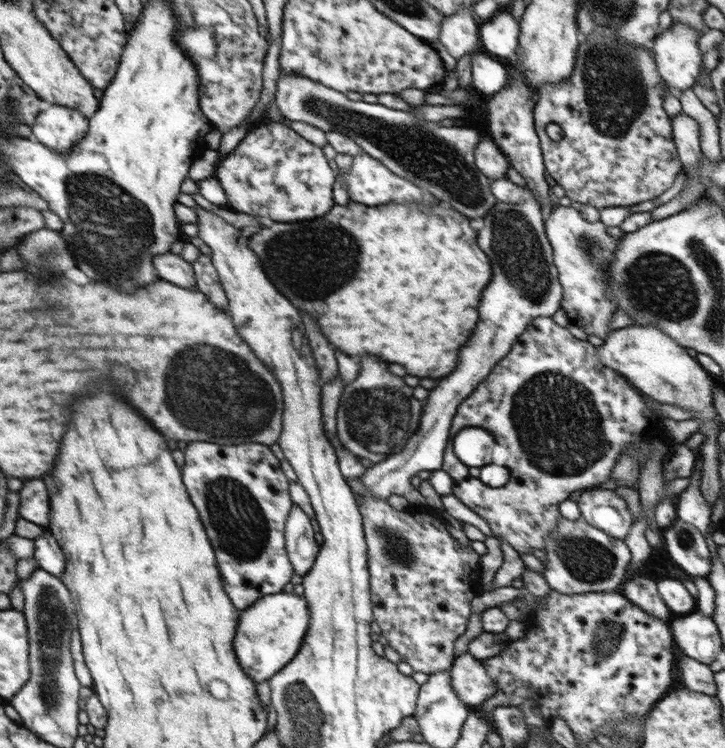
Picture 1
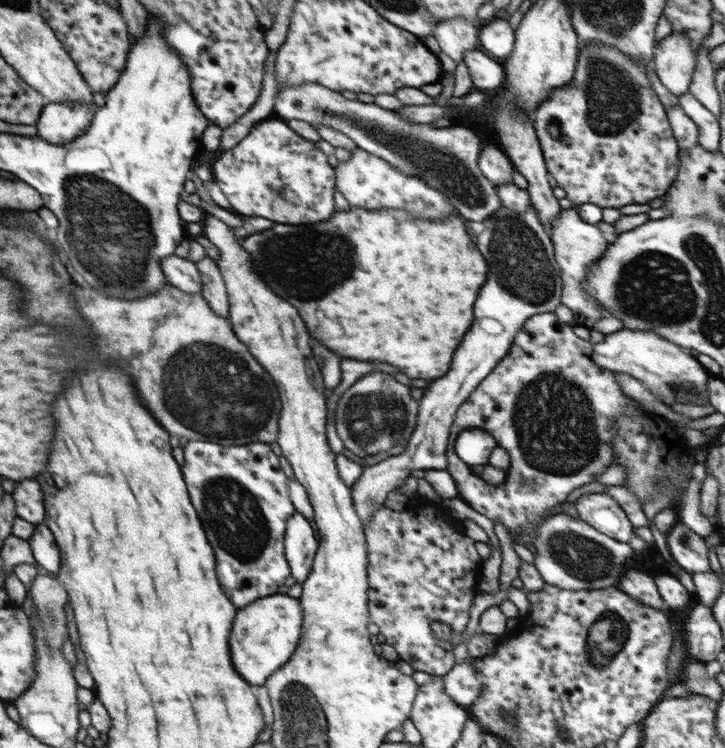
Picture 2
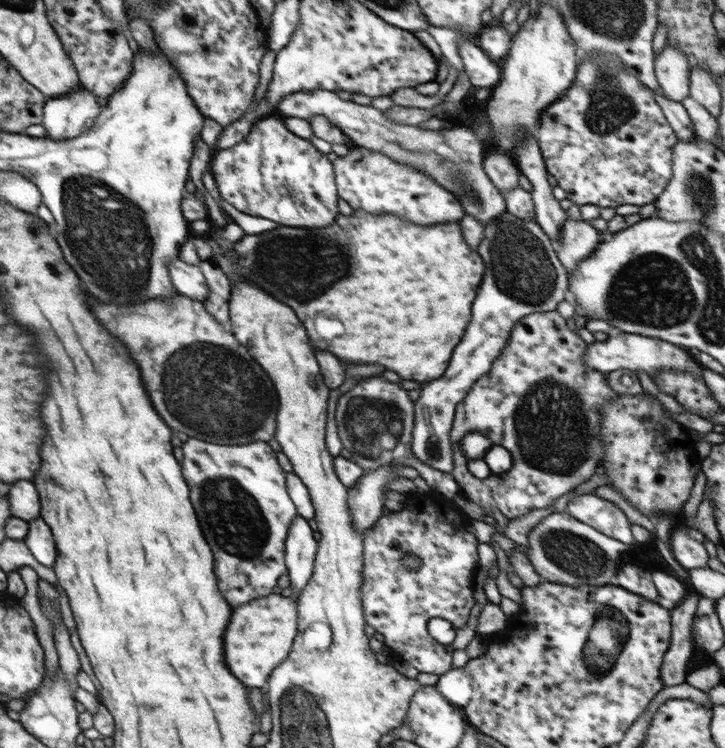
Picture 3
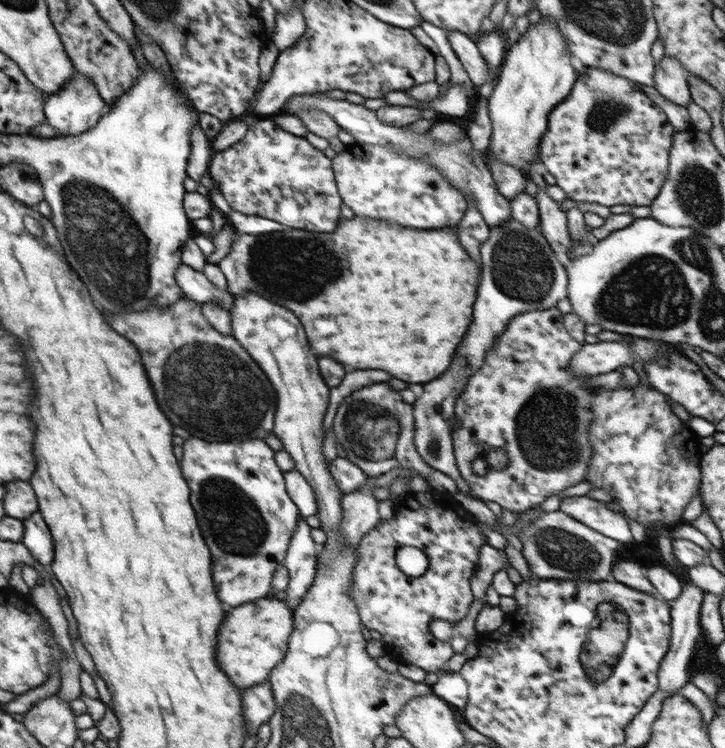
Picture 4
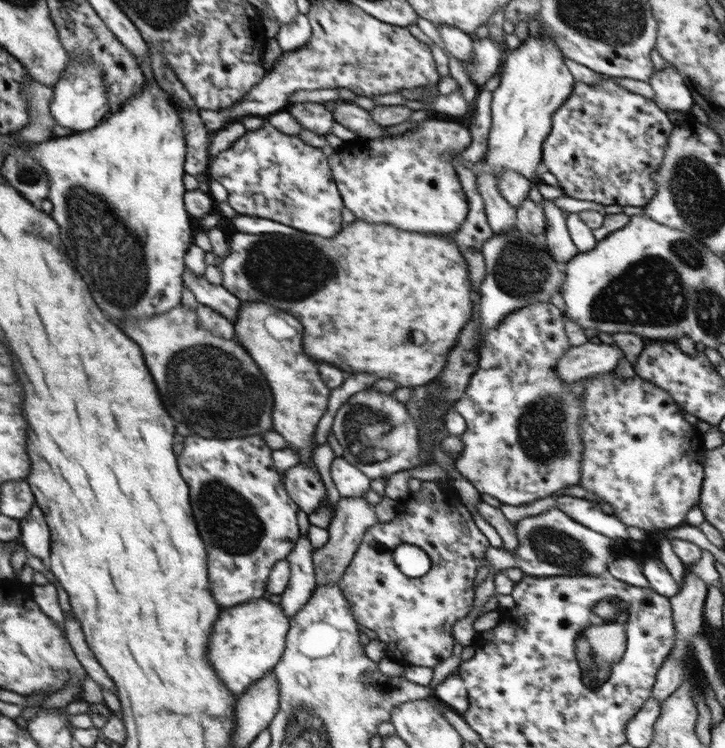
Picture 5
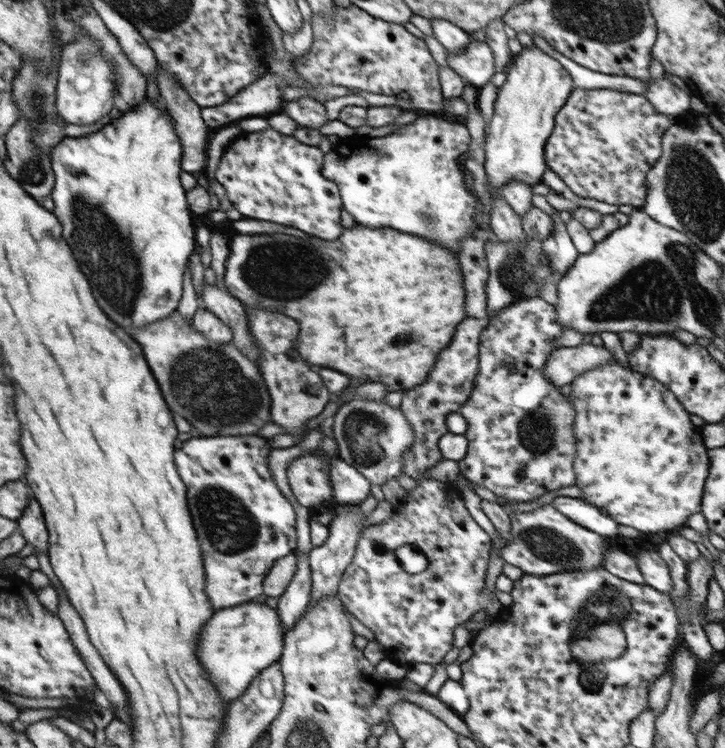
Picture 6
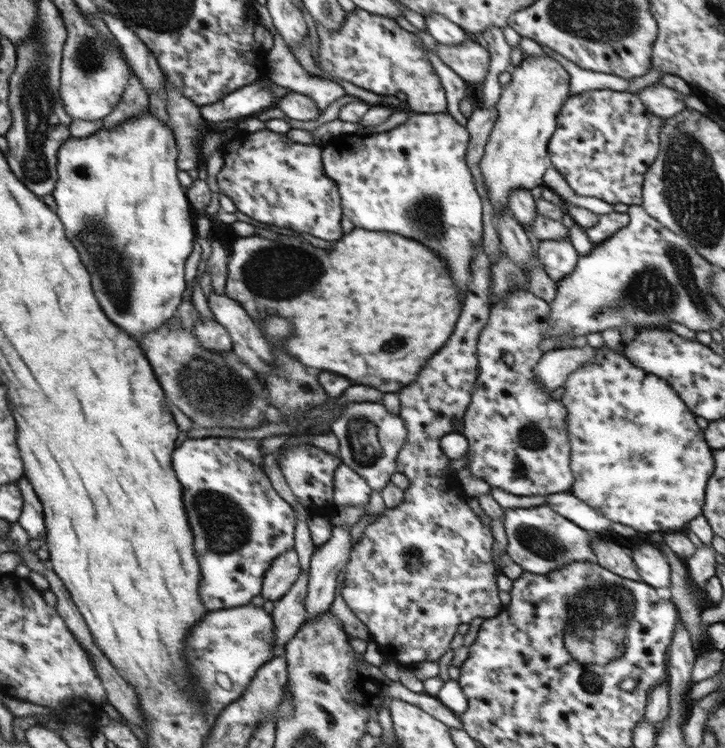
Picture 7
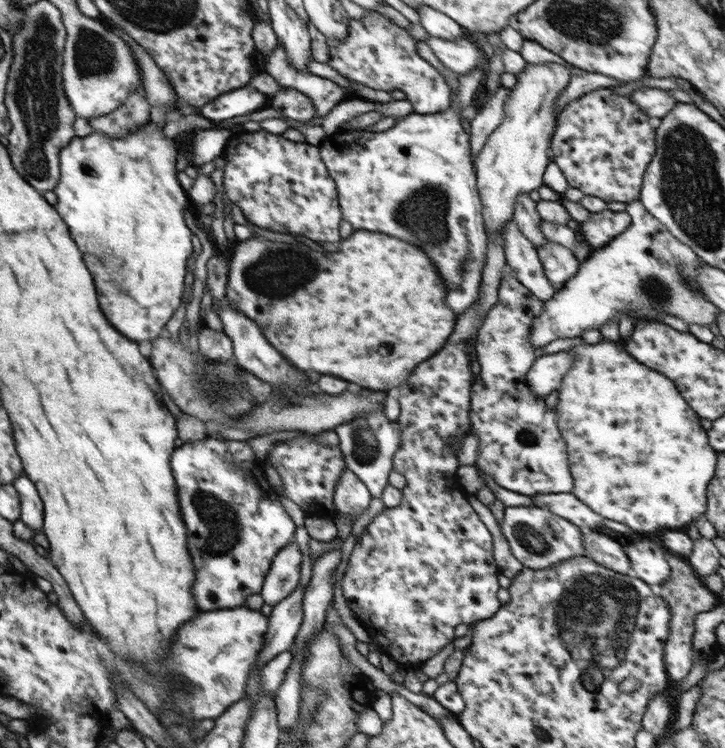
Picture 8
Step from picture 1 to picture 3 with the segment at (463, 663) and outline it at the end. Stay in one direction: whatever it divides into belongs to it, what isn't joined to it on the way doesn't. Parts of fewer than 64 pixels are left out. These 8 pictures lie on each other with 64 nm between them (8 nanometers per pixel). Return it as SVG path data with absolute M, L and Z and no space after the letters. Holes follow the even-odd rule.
M462 667L447 670L439 676L435 685L438 692L456 707L465 707L472 696L470 679Z

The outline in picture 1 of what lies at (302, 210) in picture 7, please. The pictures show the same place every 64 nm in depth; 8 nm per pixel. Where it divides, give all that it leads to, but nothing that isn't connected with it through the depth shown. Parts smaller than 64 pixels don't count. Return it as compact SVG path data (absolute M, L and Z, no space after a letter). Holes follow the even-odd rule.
M264 123L252 126L247 135L227 155L221 156L216 165L215 178L227 194L229 208L260 216L271 222L300 222L324 216L335 205L333 184L337 178L328 165L322 147L280 123Z

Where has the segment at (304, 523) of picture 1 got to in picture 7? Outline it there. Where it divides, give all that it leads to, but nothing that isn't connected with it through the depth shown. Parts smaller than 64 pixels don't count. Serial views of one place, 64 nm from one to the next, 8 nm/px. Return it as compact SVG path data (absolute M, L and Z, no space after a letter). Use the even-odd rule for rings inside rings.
M302 572L290 590L275 603L275 609L271 613L278 653L285 649L286 643L307 620L305 598L307 597L308 577L308 572Z

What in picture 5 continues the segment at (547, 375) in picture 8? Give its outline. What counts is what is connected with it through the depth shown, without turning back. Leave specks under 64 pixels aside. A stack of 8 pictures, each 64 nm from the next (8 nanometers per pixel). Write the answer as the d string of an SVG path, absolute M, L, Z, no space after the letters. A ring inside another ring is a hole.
M589 340L582 346L574 346L570 352L566 352L558 360L555 373L564 382L572 383L615 370L623 358L624 353L618 346L595 344Z

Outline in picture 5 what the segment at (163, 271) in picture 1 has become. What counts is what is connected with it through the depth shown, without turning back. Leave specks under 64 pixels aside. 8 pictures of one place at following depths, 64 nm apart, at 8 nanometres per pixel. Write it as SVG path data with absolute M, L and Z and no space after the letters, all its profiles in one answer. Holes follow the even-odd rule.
M188 268L183 272L182 278L184 288L194 294L198 303L217 311L232 325L238 321L241 301L234 294L228 292L222 285L210 283L203 276L197 276Z

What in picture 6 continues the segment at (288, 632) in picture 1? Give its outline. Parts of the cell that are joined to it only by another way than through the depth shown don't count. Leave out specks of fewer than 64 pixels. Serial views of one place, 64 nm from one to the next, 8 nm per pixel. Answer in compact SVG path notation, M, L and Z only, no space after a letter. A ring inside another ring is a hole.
M250 601L236 608L226 608L212 614L212 618L202 628L202 638L198 640L198 660L202 662L206 674L210 676L210 682L216 686L221 699L229 703L244 694L250 687L249 684L265 668L279 660L283 653L283 646L284 630L277 611L268 607L266 603Z

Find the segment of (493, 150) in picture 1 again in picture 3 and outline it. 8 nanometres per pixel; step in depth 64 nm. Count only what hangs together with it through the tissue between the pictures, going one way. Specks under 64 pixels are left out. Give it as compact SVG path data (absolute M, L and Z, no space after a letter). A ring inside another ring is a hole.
M497 151L494 153L486 152L483 167L494 186L497 186L501 193L519 187L522 174L511 157Z

